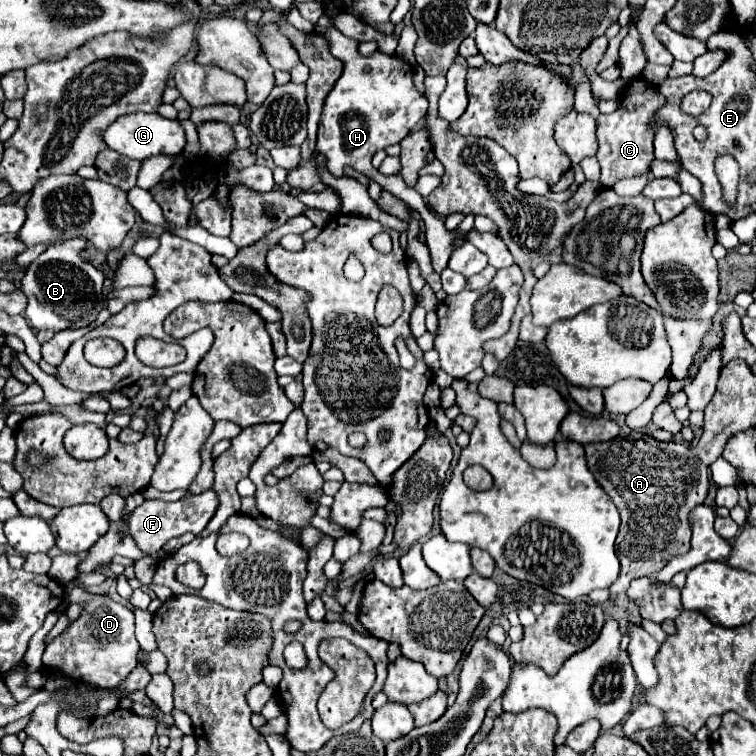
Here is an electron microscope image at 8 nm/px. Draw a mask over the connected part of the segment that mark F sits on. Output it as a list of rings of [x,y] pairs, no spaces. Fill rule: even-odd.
[[[208,489],[200,495],[186,495],[176,503],[164,503],[164,501],[144,501],[128,519],[128,533],[132,533],[138,549],[146,555],[154,555],[158,553],[164,543],[172,537],[180,537],[188,531],[200,535],[202,529],[208,525],[208,521],[214,517],[216,509],[218,509],[220,501],[218,501],[218,493],[214,493],[214,489]]]

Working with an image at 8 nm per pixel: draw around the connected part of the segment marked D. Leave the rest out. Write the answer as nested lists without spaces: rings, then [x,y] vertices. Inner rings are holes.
[[[84,589],[70,591],[70,603],[80,603],[82,613],[70,625],[68,635],[58,635],[46,645],[42,665],[46,671],[58,669],[62,675],[78,683],[94,683],[100,687],[116,687],[138,665],[140,645],[134,637],[134,613],[130,607],[114,601],[106,593],[88,593]]]

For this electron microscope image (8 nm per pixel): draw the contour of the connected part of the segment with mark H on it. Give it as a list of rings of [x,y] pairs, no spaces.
[[[314,27],[314,33],[322,35],[330,43],[330,53],[336,59],[340,59],[344,65],[340,79],[336,81],[334,89],[328,93],[324,103],[324,111],[318,127],[316,151],[328,159],[326,165],[332,175],[342,177],[342,167],[352,167],[364,173],[366,177],[370,177],[372,181],[376,181],[384,191],[400,197],[414,211],[418,211],[422,215],[422,221],[426,223],[426,245],[430,249],[432,267],[436,273],[442,273],[454,251],[452,243],[464,233],[458,229],[448,231],[444,221],[434,217],[426,209],[424,199],[414,189],[404,187],[402,177],[384,177],[370,165],[370,155],[384,149],[386,145],[400,143],[424,119],[428,101],[412,83],[412,67],[402,57],[386,55],[382,51],[376,51],[370,57],[360,55],[357,41],[344,37],[334,27],[330,29]]]

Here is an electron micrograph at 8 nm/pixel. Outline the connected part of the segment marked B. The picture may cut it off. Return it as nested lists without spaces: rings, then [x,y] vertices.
[[[80,239],[66,241],[62,245],[52,245],[28,265],[22,277],[22,291],[28,299],[24,317],[30,321],[32,329],[62,331],[62,329],[86,327],[104,309],[104,297],[102,297],[104,275],[100,269],[96,269],[94,265],[86,263],[80,257],[80,249],[84,247],[86,241]]]

